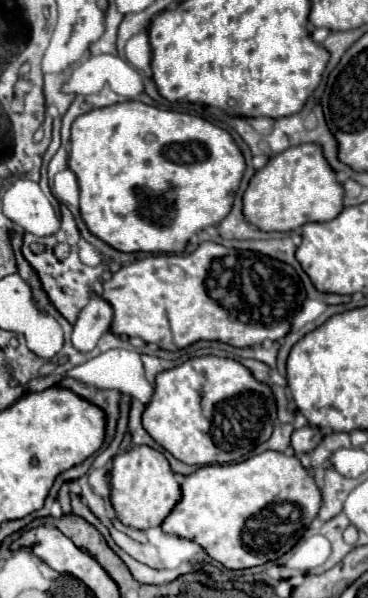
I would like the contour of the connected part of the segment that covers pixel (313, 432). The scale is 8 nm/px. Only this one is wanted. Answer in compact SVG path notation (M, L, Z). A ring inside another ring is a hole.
M304 426L300 430L294 430L292 434L292 448L296 454L302 454L302 452L312 452L320 440L324 438L324 432L316 426Z

